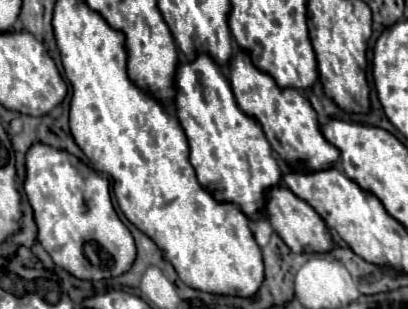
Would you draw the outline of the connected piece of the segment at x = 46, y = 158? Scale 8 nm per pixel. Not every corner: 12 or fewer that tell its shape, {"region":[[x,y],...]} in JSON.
{"region":[[34,143],[24,191],[54,265],[94,281],[136,259],[106,175]]}

